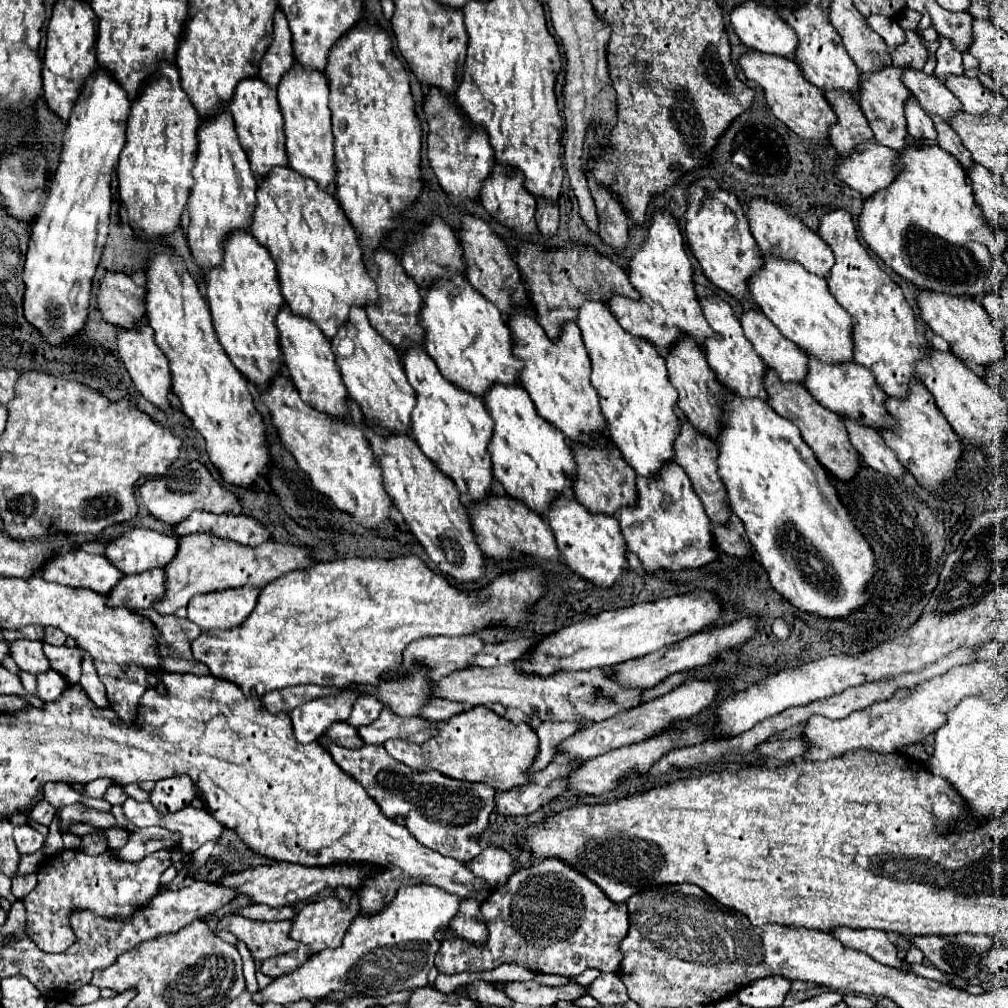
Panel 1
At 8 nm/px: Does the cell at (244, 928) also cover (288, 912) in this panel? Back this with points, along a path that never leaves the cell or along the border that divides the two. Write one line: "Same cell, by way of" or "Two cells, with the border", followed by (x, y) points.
Two cells, with the border (234, 914), (240, 915), (241, 917), (246, 917), (247, 919), (262, 922), (282, 921), (285, 919), (293, 920)

